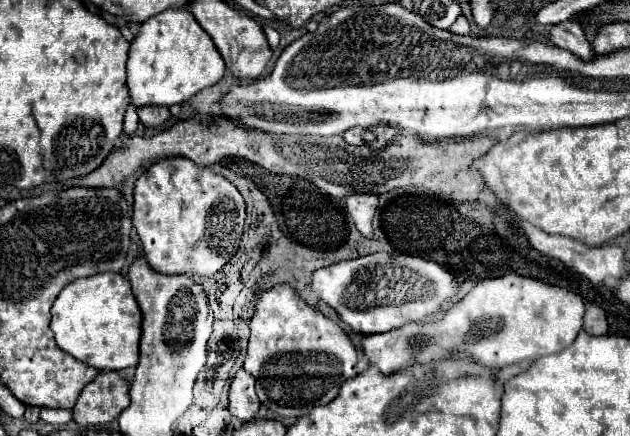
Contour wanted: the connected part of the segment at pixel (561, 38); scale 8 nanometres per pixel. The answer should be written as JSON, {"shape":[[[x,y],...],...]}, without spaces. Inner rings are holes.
{"shape":[[[570,20],[560,22],[550,30],[550,36],[558,48],[576,54],[584,62],[592,60],[596,56],[596,52],[592,50],[592,44],[586,40],[584,30],[578,22],[570,22]]]}

